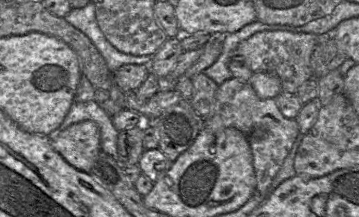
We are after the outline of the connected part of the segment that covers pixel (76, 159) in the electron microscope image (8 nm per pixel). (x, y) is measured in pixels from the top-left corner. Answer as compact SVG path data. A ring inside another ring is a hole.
M85 120L50 135L51 144L67 163L79 171L90 173L101 151L98 125Z

